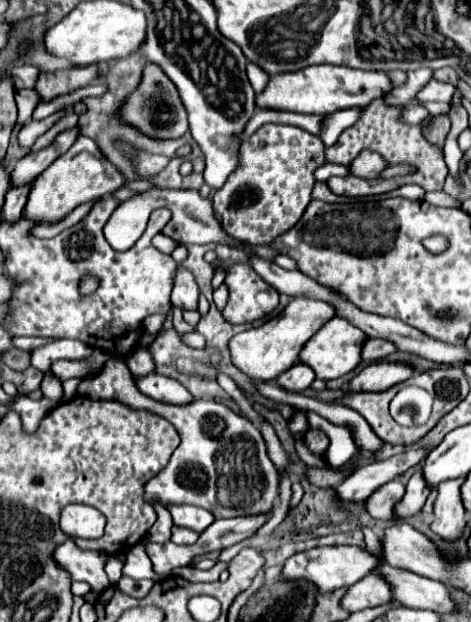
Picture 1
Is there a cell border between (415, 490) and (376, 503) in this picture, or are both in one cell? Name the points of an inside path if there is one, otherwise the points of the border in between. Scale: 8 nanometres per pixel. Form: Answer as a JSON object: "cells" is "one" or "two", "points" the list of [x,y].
{"cells":"two","points":[[392,522],[393,506],[398,501],[400,501],[400,499],[404,496],[405,484]]}

